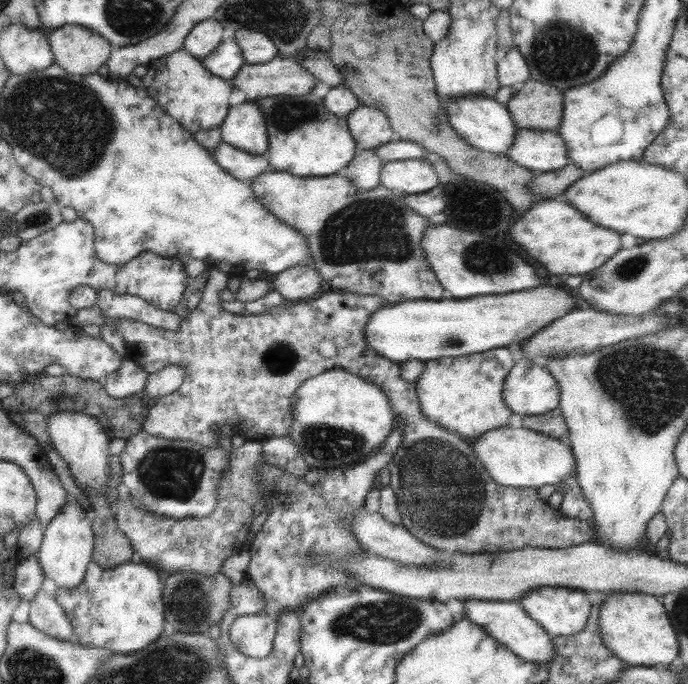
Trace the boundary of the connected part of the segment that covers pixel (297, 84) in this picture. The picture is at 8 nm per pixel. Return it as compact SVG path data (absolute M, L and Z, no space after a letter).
M276 56L270 62L251 65L244 63L238 74L230 80L231 84L252 102L252 98L271 98L272 96L306 96L313 92L316 77L293 58Z

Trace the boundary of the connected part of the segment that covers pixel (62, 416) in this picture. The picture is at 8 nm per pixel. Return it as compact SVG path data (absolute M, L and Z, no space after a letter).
M60 411L47 418L47 425L51 447L56 449L62 460L68 464L76 485L79 488L96 489L107 496L107 482L111 473L108 463L111 439L104 432L105 428L100 421L92 415Z

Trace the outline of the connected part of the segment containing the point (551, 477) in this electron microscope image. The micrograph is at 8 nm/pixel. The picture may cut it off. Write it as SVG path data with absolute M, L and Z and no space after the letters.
M500 426L481 434L470 444L474 456L484 464L486 473L500 486L521 489L539 489L546 485L558 487L572 472L576 472L576 461L570 446L528 428Z

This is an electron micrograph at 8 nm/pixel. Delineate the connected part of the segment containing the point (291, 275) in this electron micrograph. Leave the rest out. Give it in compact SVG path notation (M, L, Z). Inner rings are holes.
M298 265L281 270L271 283L271 288L288 300L311 300L318 296L322 280L313 266Z

